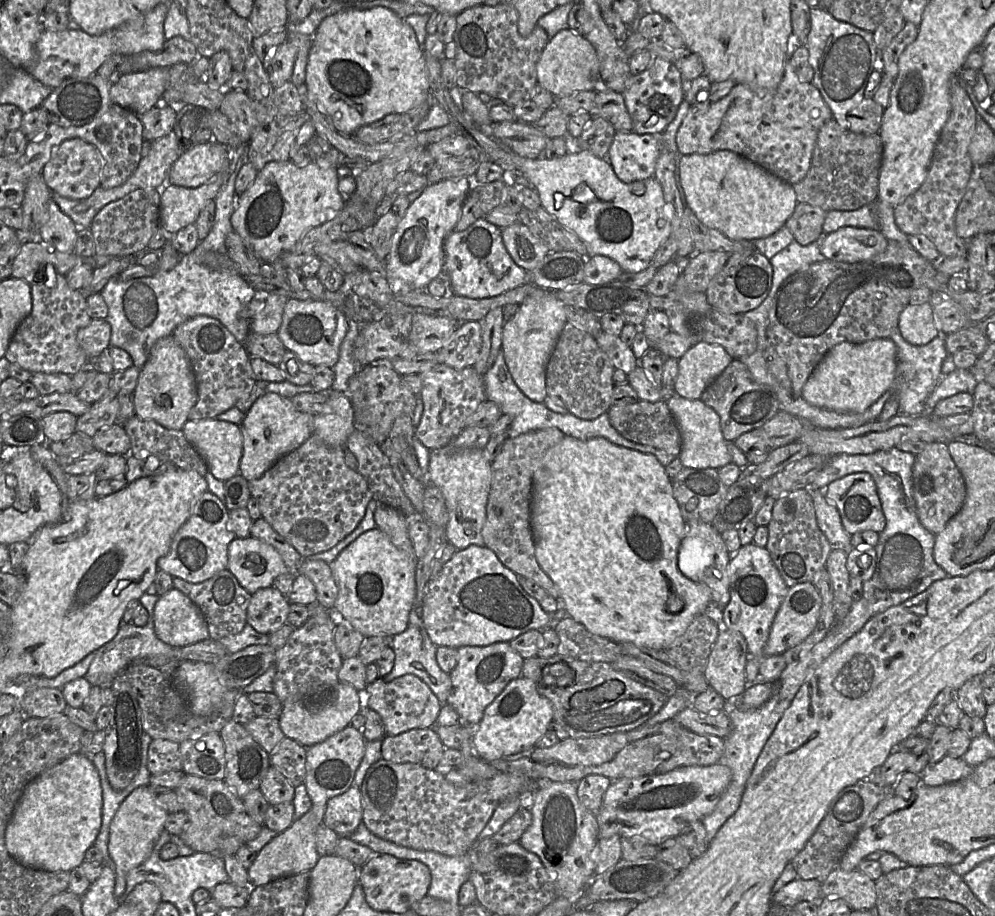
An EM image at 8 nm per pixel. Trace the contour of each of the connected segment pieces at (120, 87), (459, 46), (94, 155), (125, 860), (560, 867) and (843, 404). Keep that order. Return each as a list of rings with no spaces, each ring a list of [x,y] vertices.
[[[170,66],[122,75],[110,88],[113,104],[140,116],[160,103],[170,77]]]
[[[505,3],[476,5],[463,10],[456,19],[454,63],[457,85],[473,92],[487,92],[512,107],[530,99],[537,84],[537,62],[550,40],[547,32],[536,25],[531,34],[522,36],[518,31],[518,11]]]
[[[75,138],[63,141],[53,150],[41,175],[52,192],[69,199],[84,199],[100,186],[101,170],[102,160],[96,147],[82,139]]]
[[[149,785],[136,788],[122,802],[111,822],[108,850],[115,865],[114,895],[117,898],[125,893],[127,873],[149,858],[160,834],[165,830],[169,813],[158,805],[156,798],[157,794]]]
[[[536,780],[532,823],[523,833],[520,845],[536,854],[551,876],[558,898],[575,899],[594,877],[594,855],[599,840],[596,815],[579,802],[576,782]]]
[[[890,338],[863,343],[841,342],[817,364],[802,390],[810,405],[839,412],[863,413],[892,386],[897,368],[897,347]]]

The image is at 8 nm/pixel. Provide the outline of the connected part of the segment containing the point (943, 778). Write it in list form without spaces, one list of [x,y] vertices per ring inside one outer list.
[[[945,755],[939,762],[928,764],[920,774],[921,782],[927,786],[941,786],[969,777],[974,767],[962,758]]]

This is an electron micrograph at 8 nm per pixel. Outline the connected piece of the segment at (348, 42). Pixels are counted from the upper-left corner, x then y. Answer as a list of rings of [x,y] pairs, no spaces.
[[[382,6],[365,10],[347,9],[324,18],[312,37],[305,83],[307,86],[307,97],[320,104],[326,110],[339,131],[350,135],[354,135],[360,127],[376,122],[388,114],[407,112],[411,108],[426,101],[430,94],[425,51],[419,44],[414,29],[397,13]]]

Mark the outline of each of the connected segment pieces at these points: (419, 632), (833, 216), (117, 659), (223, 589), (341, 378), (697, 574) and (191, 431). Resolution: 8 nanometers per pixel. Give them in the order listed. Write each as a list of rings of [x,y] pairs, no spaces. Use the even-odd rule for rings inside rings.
[[[414,607],[409,613],[409,622],[405,631],[396,634],[392,639],[392,646],[395,653],[393,669],[382,679],[390,682],[395,678],[413,674],[420,678],[435,694],[441,705],[448,705],[447,697],[451,690],[452,682],[450,675],[439,667],[436,660],[437,646],[431,641],[425,625],[420,617],[421,607]]]
[[[877,199],[857,210],[828,211],[822,226],[822,235],[851,226],[880,230],[887,240],[895,240],[910,245],[908,235],[902,232],[894,219],[894,206]]]
[[[146,592],[139,598],[141,604],[148,612],[148,621],[145,626],[139,627],[131,623],[120,625],[116,636],[95,651],[95,658],[90,664],[85,678],[92,686],[99,686],[102,689],[112,688],[115,677],[135,663],[148,656],[167,654],[174,647],[161,641],[154,631],[154,608],[160,596],[149,595]]]
[[[224,569],[201,583],[190,583],[173,577],[173,588],[180,590],[200,609],[209,632],[209,638],[219,640],[223,637],[240,633],[247,623],[247,608],[251,594],[238,582],[236,577]]]
[[[355,320],[349,321],[348,332],[340,347],[340,356],[336,365],[333,367],[335,379],[330,389],[320,392],[322,395],[329,395],[335,390],[344,393],[349,391],[349,380],[358,371],[358,366],[354,359],[354,344],[360,332],[360,327]]]
[[[685,534],[679,552],[677,566],[686,577],[701,582],[701,577],[713,563],[714,551],[710,543],[699,534]]]
[[[216,418],[205,420],[187,420],[182,428],[187,441],[194,446],[205,460],[208,470],[223,482],[239,474],[240,460],[243,454],[243,437],[240,426]]]

